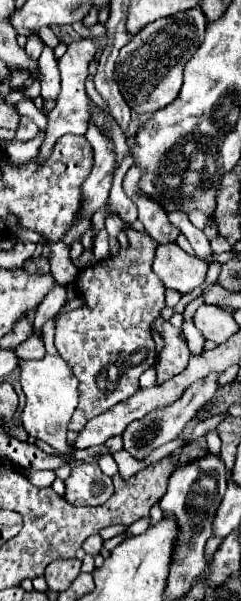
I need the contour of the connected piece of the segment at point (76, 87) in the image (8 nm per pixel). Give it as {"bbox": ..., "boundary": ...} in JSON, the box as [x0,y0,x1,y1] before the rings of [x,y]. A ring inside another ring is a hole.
{"bbox":[39,38,99,162],"boundary":[[[83,38],[77,42],[71,42],[67,46],[67,52],[63,54],[63,58],[59,60],[59,72],[61,72],[61,92],[57,96],[57,104],[55,108],[47,114],[47,136],[43,146],[39,148],[39,160],[43,162],[49,154],[51,148],[55,144],[55,140],[59,140],[59,136],[63,134],[85,134],[87,132],[87,120],[91,118],[91,100],[85,94],[85,80],[87,80],[87,68],[89,64],[97,58],[99,46],[95,38]]]}

